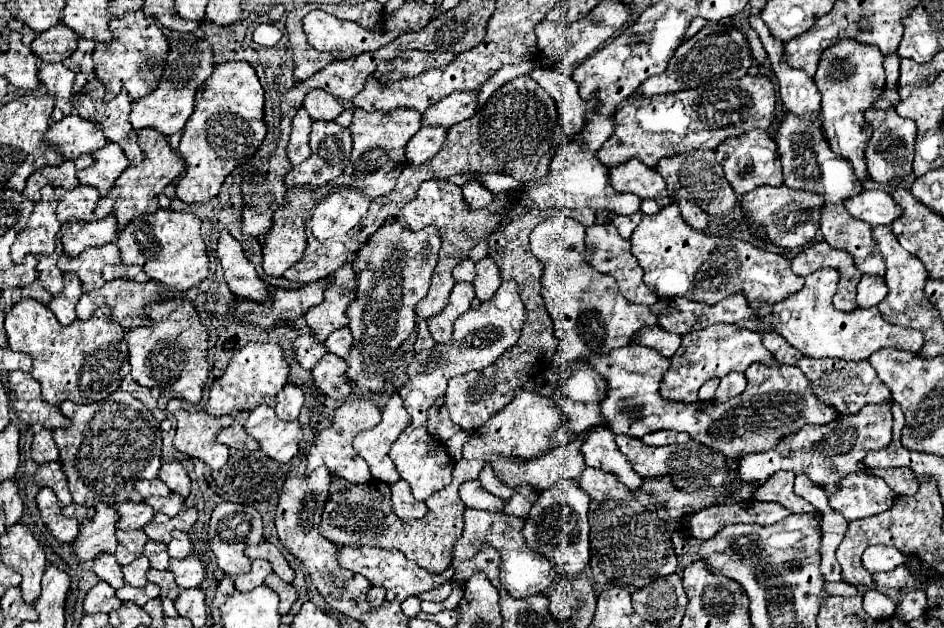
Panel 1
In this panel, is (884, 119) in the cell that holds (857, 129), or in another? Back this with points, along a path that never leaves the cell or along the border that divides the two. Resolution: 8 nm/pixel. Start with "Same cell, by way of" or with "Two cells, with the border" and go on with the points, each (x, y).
Two cells, with the border (869, 176), (865, 160), (865, 150), (872, 136), (872, 128), (866, 123), (864, 115), (865, 112), (872, 107)

